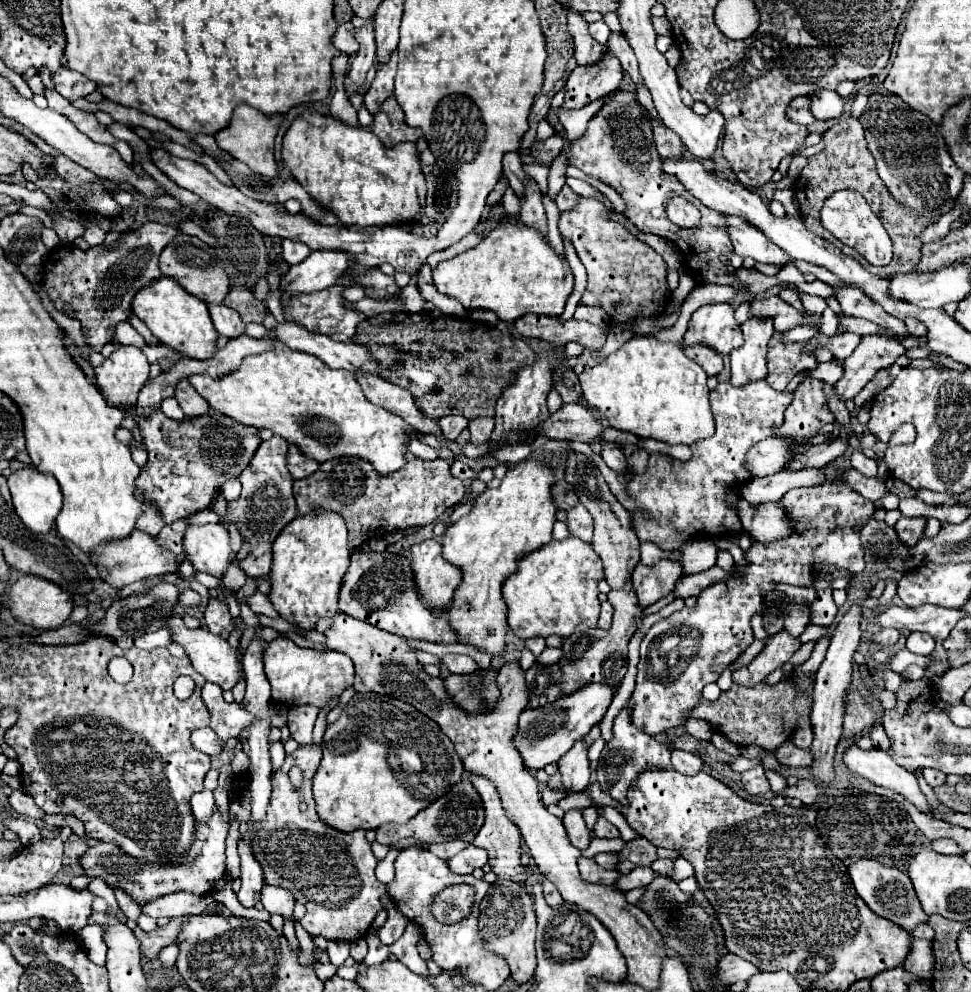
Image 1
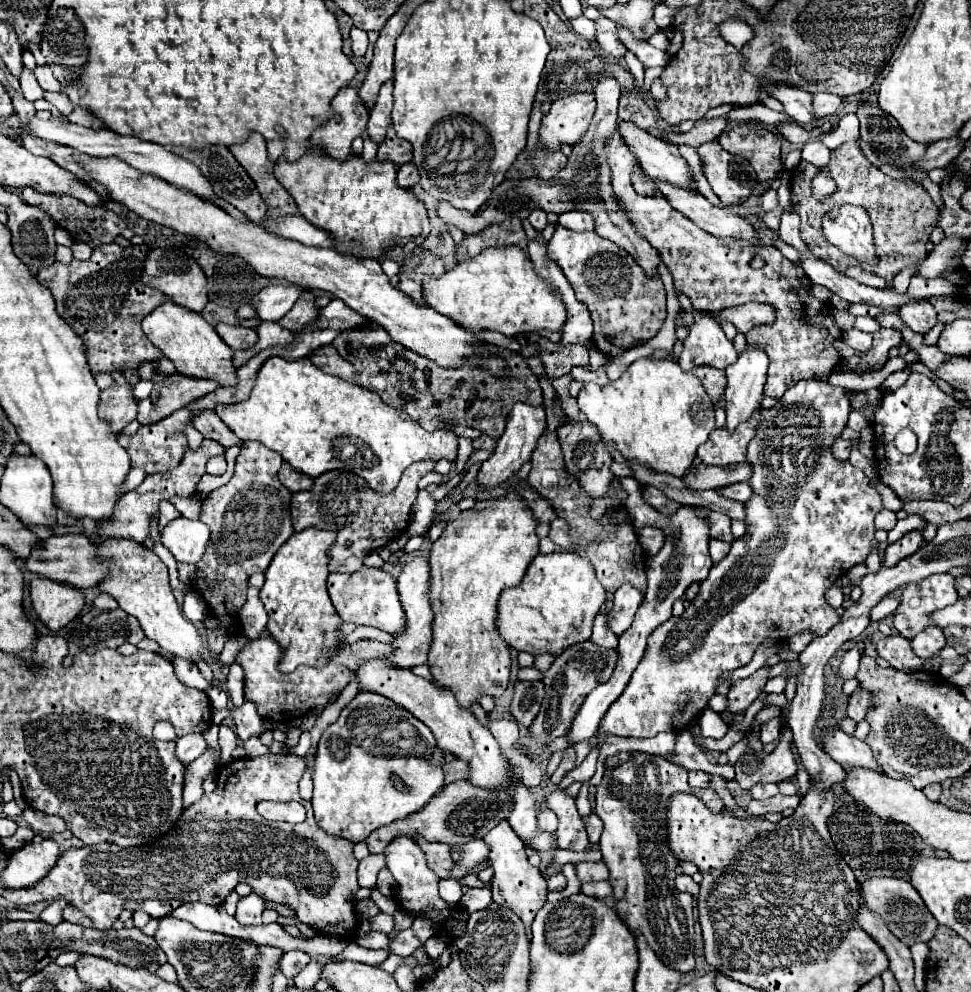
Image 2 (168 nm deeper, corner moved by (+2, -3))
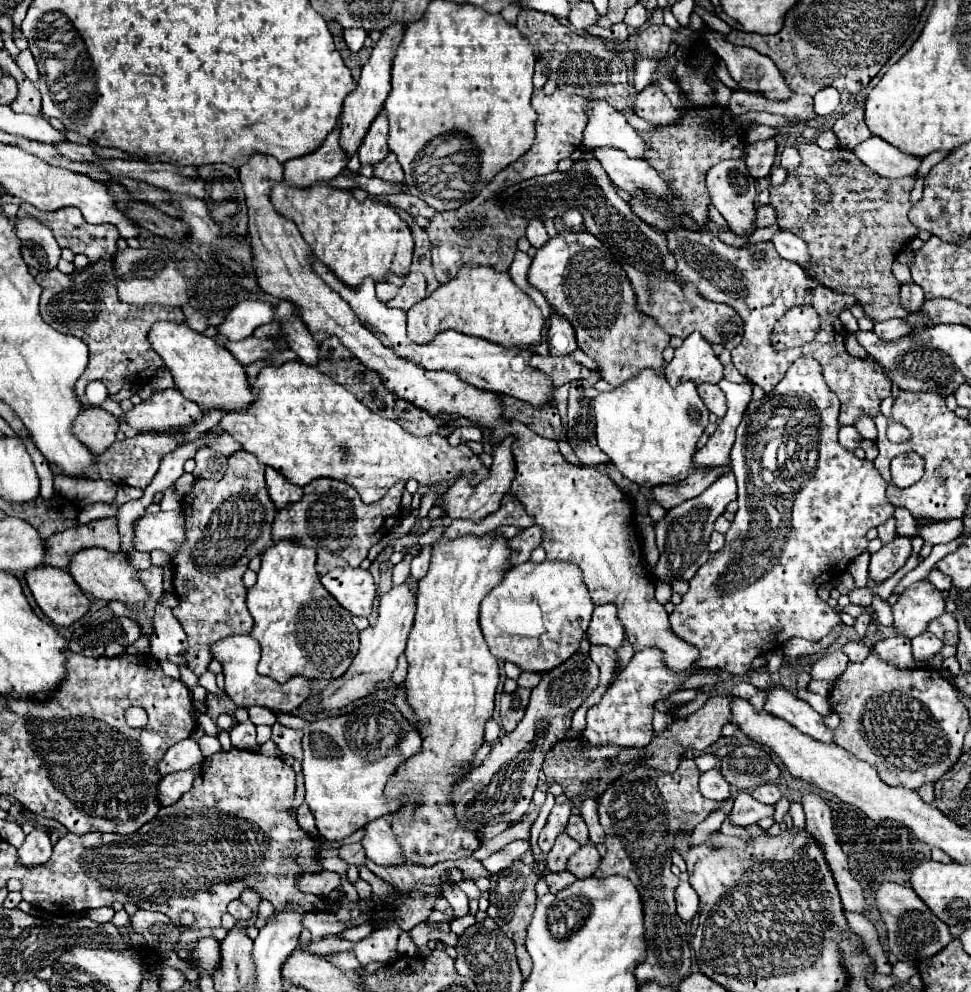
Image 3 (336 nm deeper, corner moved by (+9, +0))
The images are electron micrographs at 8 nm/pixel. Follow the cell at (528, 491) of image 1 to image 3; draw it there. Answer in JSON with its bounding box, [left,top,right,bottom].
[385,535,509,867]

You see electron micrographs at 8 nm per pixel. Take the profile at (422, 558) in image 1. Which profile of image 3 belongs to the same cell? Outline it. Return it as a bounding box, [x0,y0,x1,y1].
[317,583,415,711]

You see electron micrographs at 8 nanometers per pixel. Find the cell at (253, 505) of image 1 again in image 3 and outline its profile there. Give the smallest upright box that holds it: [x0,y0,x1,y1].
[173,451,275,675]

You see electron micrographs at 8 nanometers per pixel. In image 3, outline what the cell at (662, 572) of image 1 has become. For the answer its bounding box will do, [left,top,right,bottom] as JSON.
[587,605,625,649]

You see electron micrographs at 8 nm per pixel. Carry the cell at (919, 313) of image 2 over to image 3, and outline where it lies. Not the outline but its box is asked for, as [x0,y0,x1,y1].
[901,281,925,311]

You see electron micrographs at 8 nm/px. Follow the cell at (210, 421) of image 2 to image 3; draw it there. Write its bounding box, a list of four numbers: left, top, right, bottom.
[207,433,243,457]

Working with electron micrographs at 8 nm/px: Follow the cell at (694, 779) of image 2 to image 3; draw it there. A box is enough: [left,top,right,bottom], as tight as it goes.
[699,769,731,801]

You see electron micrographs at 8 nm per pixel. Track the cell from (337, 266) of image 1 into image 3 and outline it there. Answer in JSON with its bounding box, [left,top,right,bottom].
[217,301,273,347]

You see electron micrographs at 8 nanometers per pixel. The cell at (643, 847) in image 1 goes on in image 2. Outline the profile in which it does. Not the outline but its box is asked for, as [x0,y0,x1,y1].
[594,752,724,972]

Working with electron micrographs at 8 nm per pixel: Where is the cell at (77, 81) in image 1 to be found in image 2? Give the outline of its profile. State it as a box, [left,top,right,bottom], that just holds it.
[34,66,64,92]

